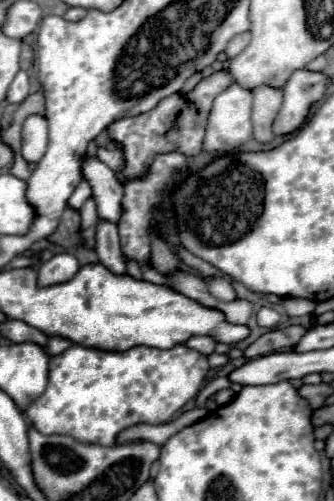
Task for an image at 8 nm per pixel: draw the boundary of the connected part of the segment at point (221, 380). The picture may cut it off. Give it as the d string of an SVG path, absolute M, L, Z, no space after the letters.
M217 377L212 379L197 395L196 406L205 406L206 401L215 395L218 391L230 388L231 382L227 377Z

